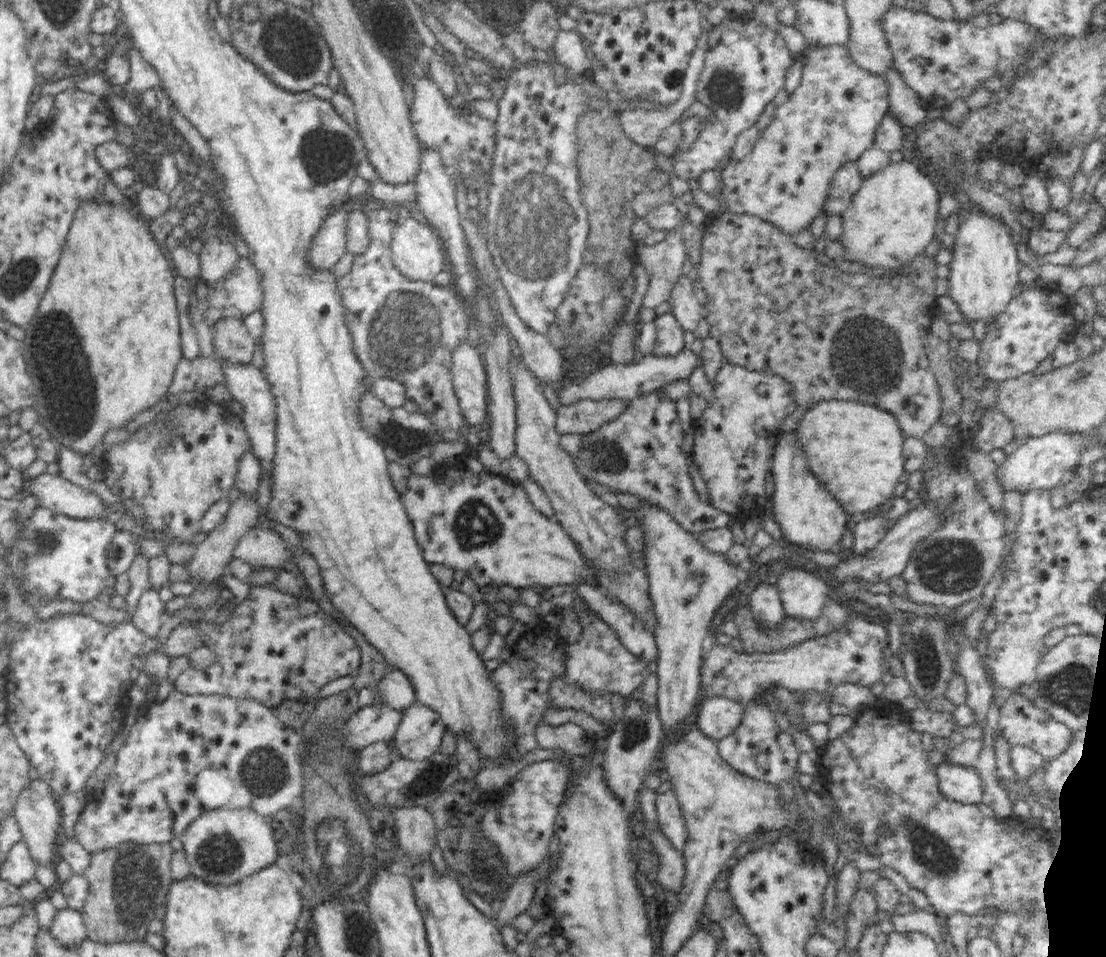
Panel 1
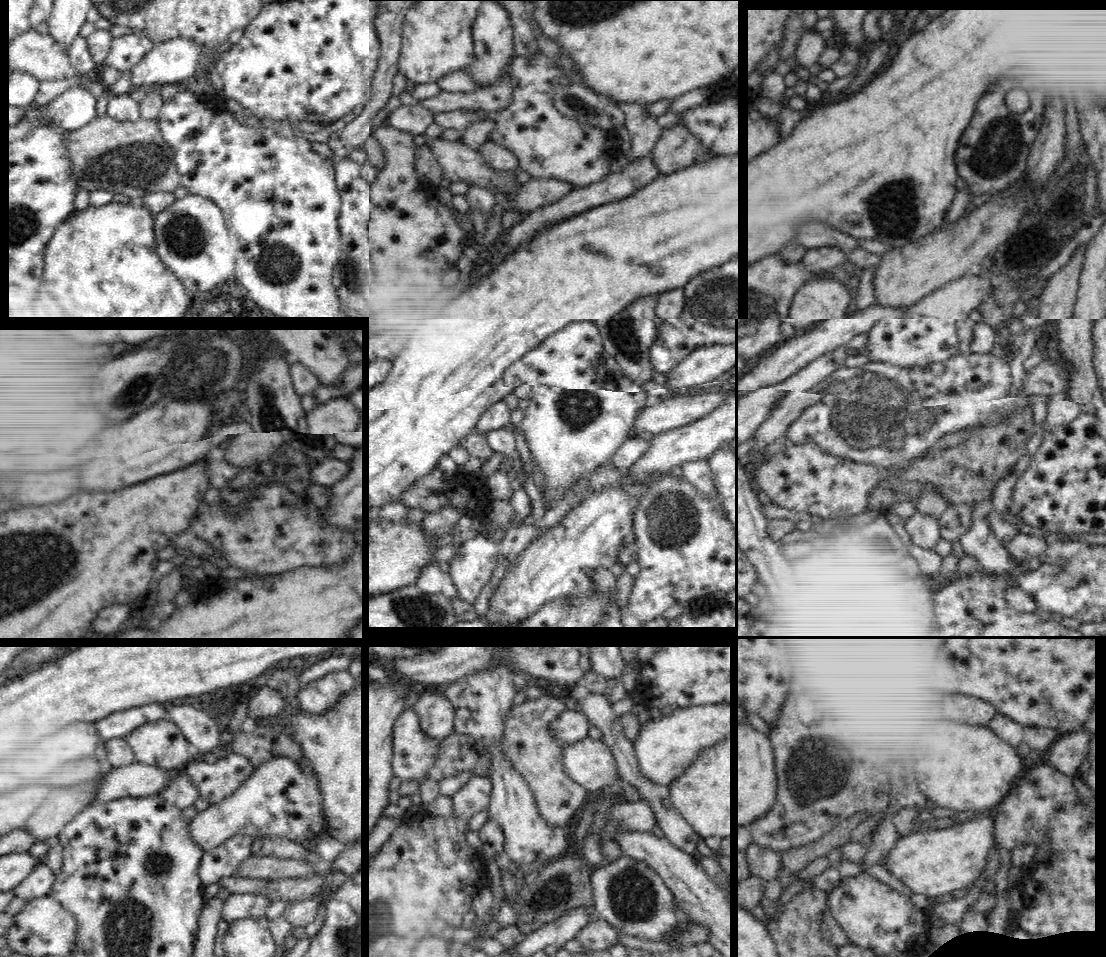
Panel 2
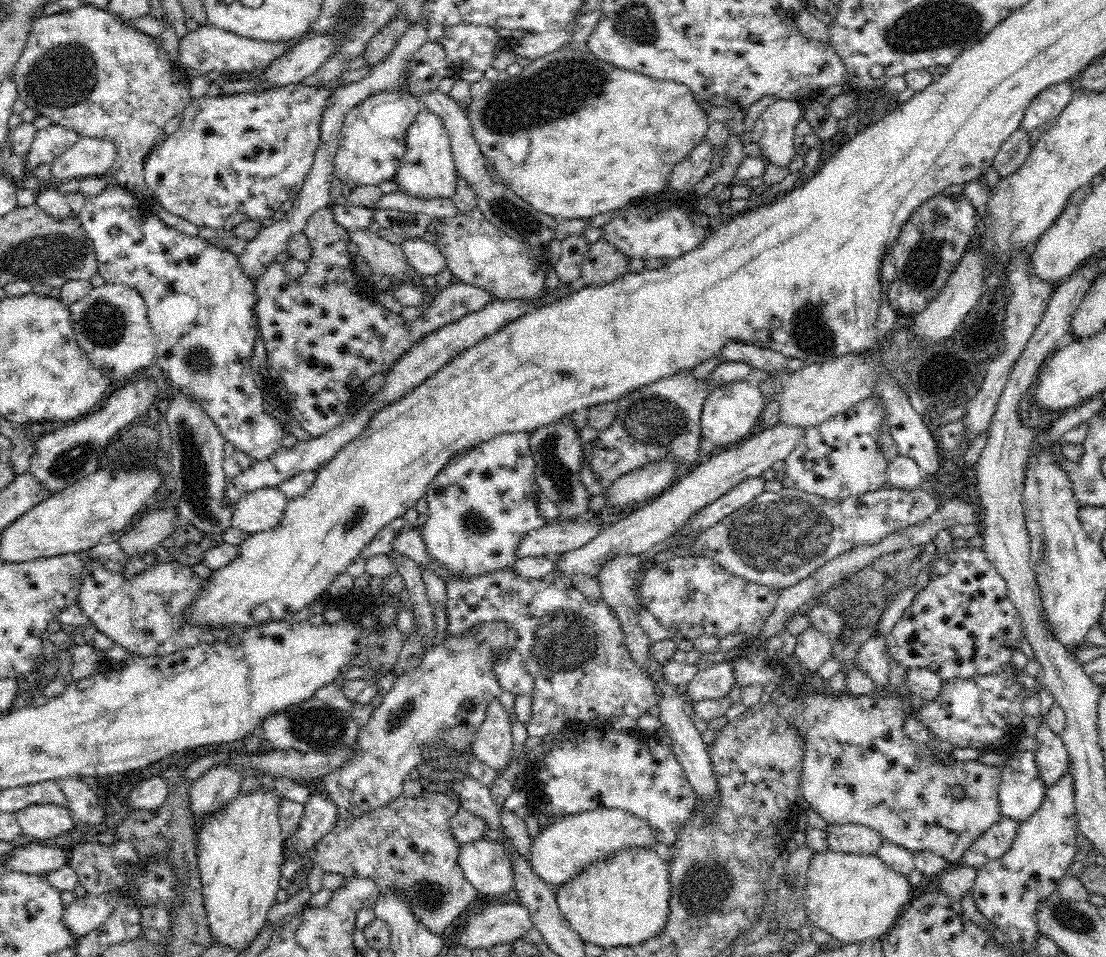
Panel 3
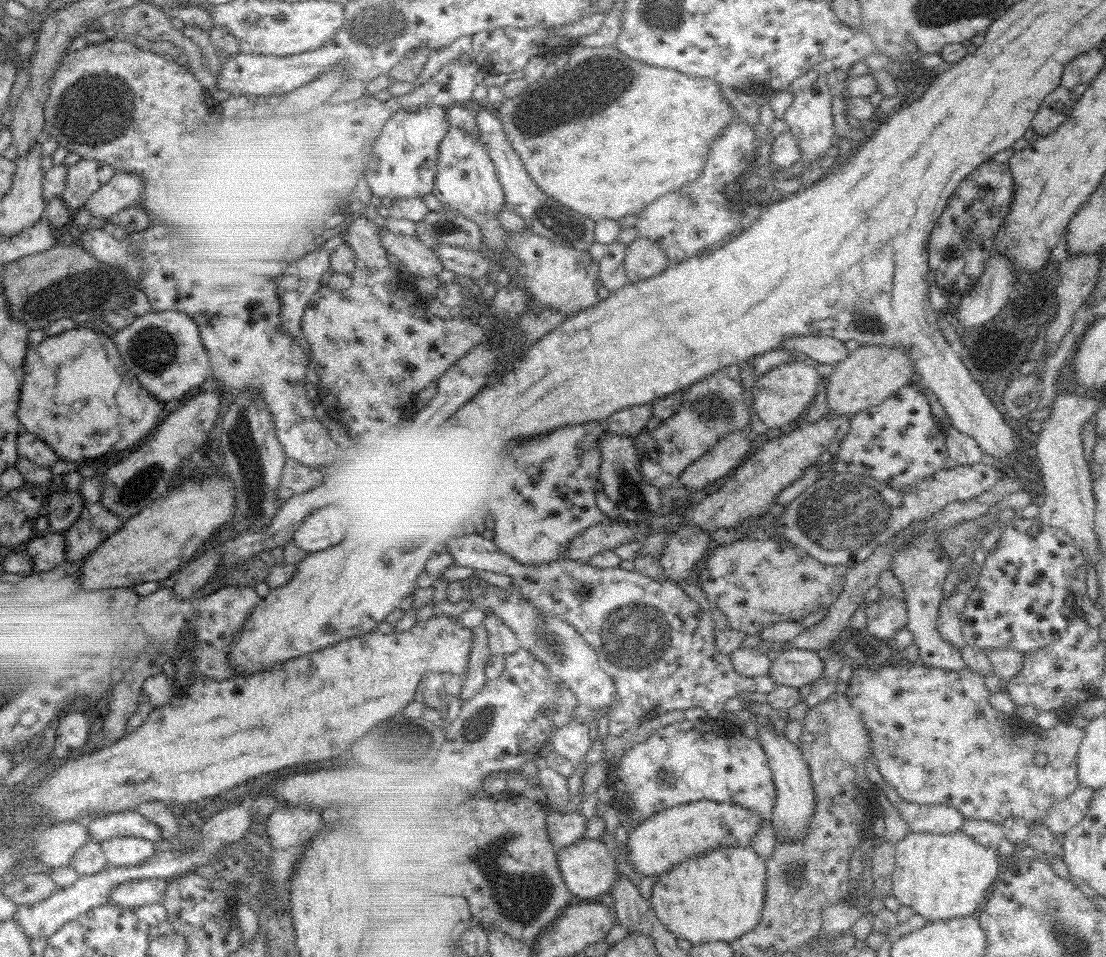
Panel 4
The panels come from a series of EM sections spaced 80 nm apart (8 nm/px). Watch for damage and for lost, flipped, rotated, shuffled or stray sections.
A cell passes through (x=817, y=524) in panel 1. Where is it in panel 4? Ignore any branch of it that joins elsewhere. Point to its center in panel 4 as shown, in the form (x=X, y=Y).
(x=663, y=842)

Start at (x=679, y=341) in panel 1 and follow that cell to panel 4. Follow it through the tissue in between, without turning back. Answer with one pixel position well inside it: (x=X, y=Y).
(x=796, y=668)

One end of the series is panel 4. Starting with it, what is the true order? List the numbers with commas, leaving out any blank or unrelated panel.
4, 3, 2, 1

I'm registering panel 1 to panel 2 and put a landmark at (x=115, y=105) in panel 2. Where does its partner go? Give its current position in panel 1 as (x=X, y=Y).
(x=71, y=897)

